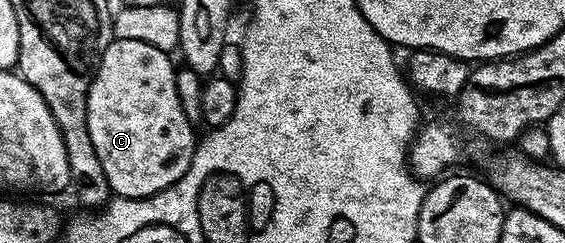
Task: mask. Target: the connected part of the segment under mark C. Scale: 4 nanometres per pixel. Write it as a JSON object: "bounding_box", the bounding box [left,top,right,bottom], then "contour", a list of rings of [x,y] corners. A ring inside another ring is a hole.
{"bounding_box":[88,40,196,200],"contour":[[[134,40],[110,41],[109,46],[104,50],[104,54],[98,60],[98,66],[94,70],[94,80],[90,83],[88,90],[88,134],[92,134],[92,146],[96,146],[96,155],[100,158],[100,166],[104,166],[104,174],[110,183],[110,191],[114,196],[127,196],[133,200],[140,200],[143,196],[151,196],[176,182],[188,170],[188,166],[194,157],[194,145],[196,135],[194,136],[195,125],[184,114],[180,106],[180,98],[176,94],[176,64],[170,61],[171,57],[167,53],[157,49],[156,46],[149,45],[148,42]]]}

